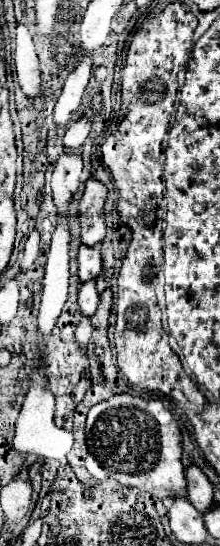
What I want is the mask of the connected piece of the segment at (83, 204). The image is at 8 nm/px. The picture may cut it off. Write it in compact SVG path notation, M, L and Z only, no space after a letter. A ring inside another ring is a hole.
M89 178L85 182L85 192L79 200L79 224L81 224L81 244L97 246L105 238L105 214L103 206L107 200L107 188Z

